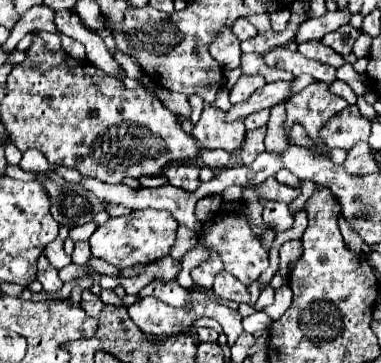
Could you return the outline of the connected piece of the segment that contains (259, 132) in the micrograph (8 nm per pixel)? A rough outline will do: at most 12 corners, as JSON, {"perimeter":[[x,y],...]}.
{"perimeter":[[266,127],[248,131],[240,151],[250,165],[264,151]]}

